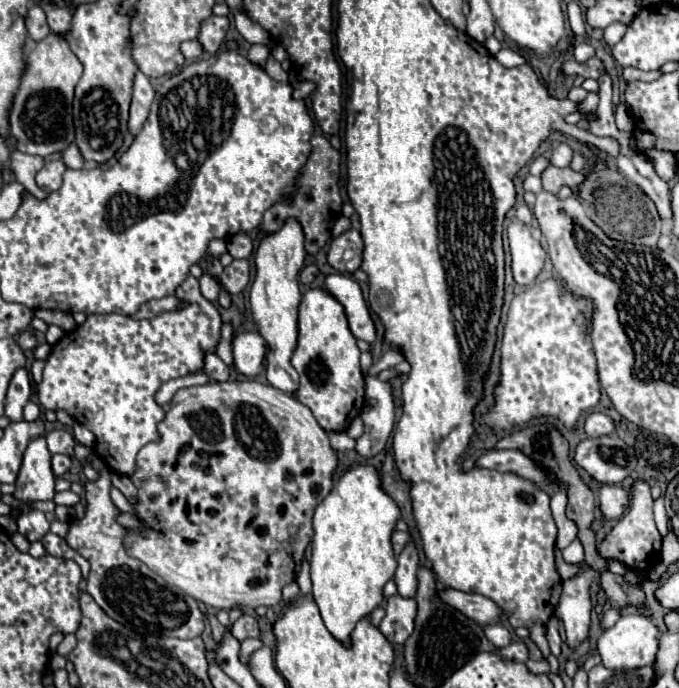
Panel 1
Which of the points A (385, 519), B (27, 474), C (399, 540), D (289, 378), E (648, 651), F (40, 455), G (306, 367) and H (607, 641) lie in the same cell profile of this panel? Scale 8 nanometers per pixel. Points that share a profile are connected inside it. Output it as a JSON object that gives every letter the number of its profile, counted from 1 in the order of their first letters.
{"A":1,"B":2,"C":3,"D":4,"E":5,"F":2,"G":6,"H":5}

